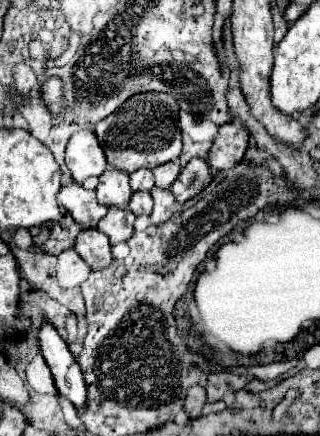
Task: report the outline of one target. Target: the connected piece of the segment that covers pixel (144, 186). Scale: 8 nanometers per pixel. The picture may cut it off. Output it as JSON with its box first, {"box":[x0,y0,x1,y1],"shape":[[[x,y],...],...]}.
{"box":[130,168,154,192],"shape":[[[140,168],[140,170],[132,172],[130,174],[130,186],[132,186],[134,192],[136,190],[152,190],[152,186],[154,186],[154,174],[152,174],[152,170]]]}

